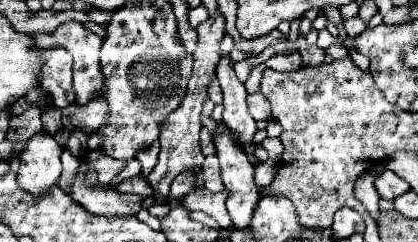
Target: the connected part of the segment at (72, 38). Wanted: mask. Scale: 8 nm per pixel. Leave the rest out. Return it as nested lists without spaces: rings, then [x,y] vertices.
[[[64,22],[52,34],[34,34],[40,46],[48,42],[68,48],[74,58],[74,92],[76,104],[84,106],[90,102],[96,90],[102,88],[104,76],[100,72],[100,36],[90,32],[80,22]]]

